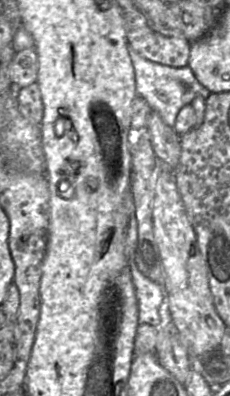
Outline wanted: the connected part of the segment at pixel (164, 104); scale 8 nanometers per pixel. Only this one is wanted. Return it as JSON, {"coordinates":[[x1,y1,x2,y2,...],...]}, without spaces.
{"coordinates":[[130,47,129,53,135,73,135,84,138,96,145,99,153,110,158,112,162,120,170,127,174,127,176,117,182,107,192,104,192,101,201,96,206,99,211,92,205,88,195,77,187,65,181,68,162,65,149,61]]}

